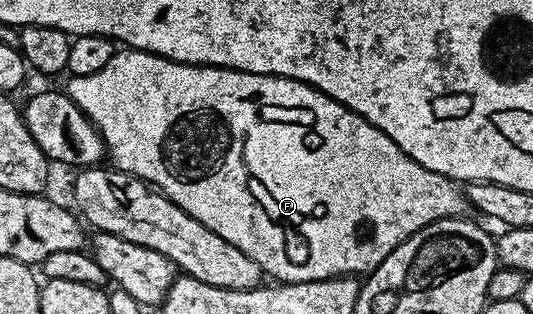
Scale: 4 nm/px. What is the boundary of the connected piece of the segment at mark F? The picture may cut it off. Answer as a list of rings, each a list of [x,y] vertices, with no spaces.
[[[118,49],[115,50],[112,61],[108,61],[108,65],[104,65],[104,69],[99,69],[98,72],[88,73],[87,75],[70,75],[67,80],[66,87],[64,86],[65,94],[69,95],[71,101],[90,118],[91,123],[93,123],[95,129],[98,130],[99,136],[104,144],[105,154],[108,156],[108,159],[114,162],[111,164],[113,164],[117,170],[124,171],[127,175],[134,175],[136,178],[143,179],[144,182],[153,185],[157,190],[161,191],[163,195],[168,196],[177,207],[184,209],[184,213],[196,217],[196,221],[208,225],[208,229],[212,229],[212,233],[220,233],[220,237],[224,237],[224,241],[232,241],[232,245],[236,245],[236,249],[240,249],[240,253],[248,253],[248,257],[252,257],[252,261],[256,261],[256,265],[260,265],[260,269],[269,276],[269,278],[271,275],[271,277],[274,278],[271,280],[277,281],[279,284],[311,283],[312,281],[320,281],[321,279],[365,276],[367,273],[375,271],[384,261],[384,257],[388,257],[388,253],[392,253],[392,249],[396,249],[401,243],[408,241],[408,237],[412,237],[412,233],[416,233],[420,229],[424,229],[428,225],[432,225],[441,219],[452,219],[461,216],[463,212],[465,212],[462,210],[467,210],[468,207],[463,188],[459,186],[455,180],[444,177],[440,173],[432,173],[432,169],[424,169],[424,165],[412,161],[412,157],[408,157],[404,153],[404,149],[400,149],[400,145],[396,145],[396,141],[392,141],[392,137],[388,137],[380,129],[376,129],[376,125],[364,121],[364,117],[360,117],[360,113],[348,109],[342,103],[337,103],[332,97],[328,97],[324,92],[315,89],[315,87],[310,87],[306,83],[301,83],[295,79],[285,79],[279,75],[244,73],[243,71],[233,71],[227,67],[203,67],[197,63],[177,63],[171,59],[165,59],[163,55],[154,55],[150,51]]]

